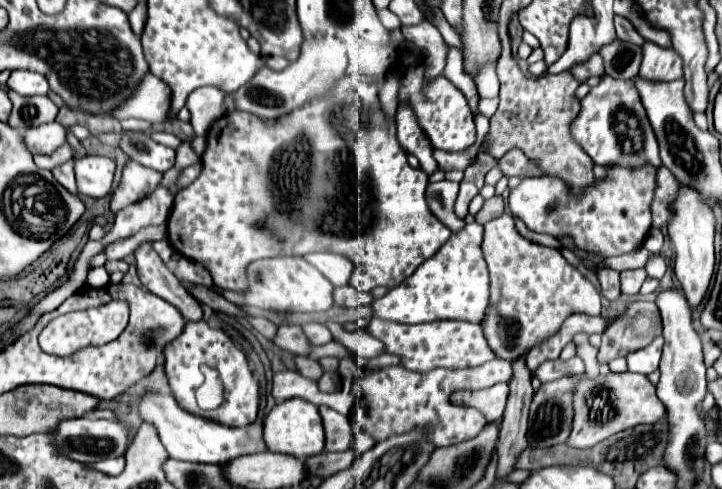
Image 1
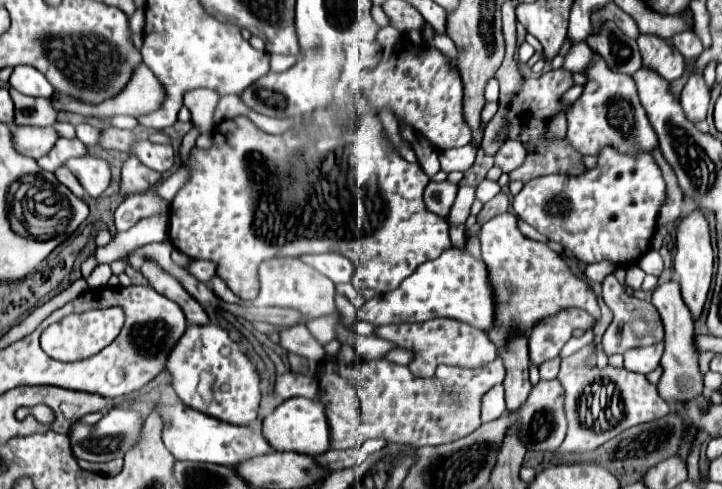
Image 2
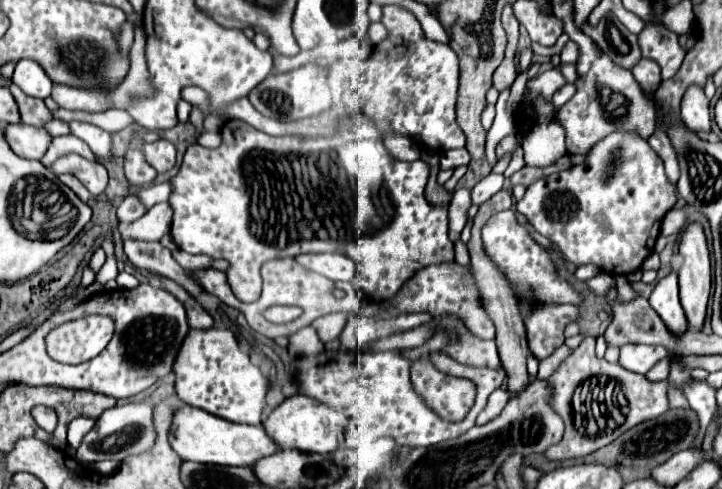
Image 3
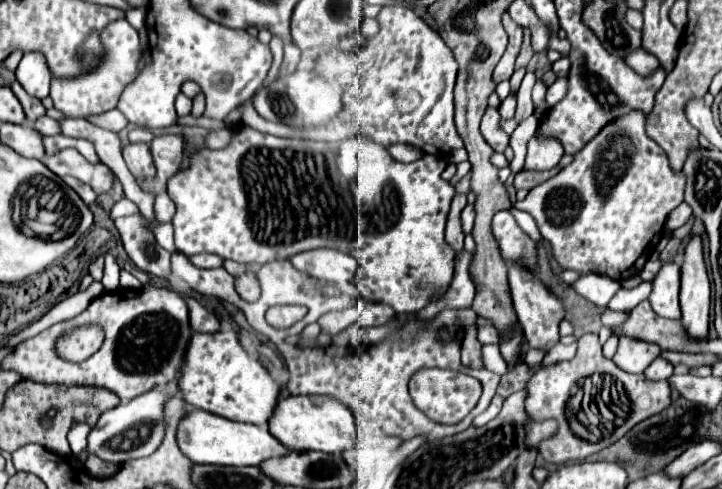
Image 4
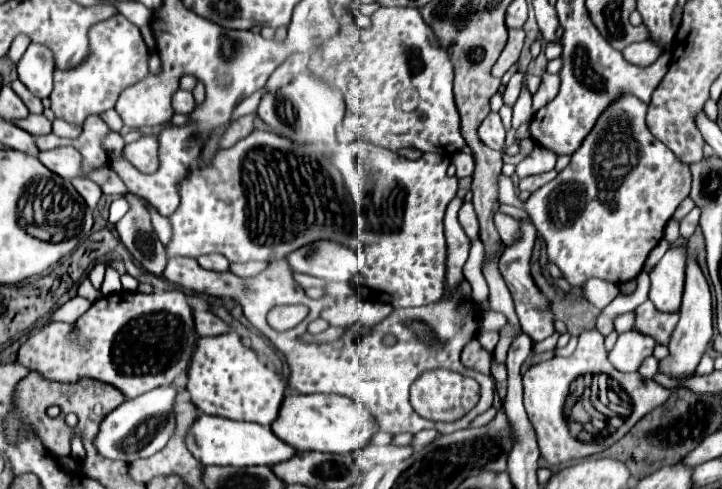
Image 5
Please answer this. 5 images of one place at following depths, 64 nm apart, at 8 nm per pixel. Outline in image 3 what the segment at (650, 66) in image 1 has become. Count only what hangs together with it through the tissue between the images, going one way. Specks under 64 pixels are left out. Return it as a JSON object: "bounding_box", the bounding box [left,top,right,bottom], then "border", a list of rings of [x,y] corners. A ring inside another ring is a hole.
{"bounding_box":[638,24,686,80],"border":[[[658,24],[644,26],[644,30],[638,34],[638,46],[642,50],[642,58],[658,62],[664,80],[672,78],[680,70],[686,56],[678,44],[678,36]]]}

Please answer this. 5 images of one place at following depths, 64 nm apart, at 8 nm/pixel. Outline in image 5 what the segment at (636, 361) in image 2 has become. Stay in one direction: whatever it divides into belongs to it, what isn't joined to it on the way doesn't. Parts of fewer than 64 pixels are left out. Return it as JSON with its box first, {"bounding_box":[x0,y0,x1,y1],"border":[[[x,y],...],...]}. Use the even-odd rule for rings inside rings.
{"bounding_box":[610,330,656,372],"border":[[[636,330],[618,336],[614,350],[610,352],[610,362],[620,372],[638,372],[642,362],[652,356],[656,342],[648,336],[640,336]]]}

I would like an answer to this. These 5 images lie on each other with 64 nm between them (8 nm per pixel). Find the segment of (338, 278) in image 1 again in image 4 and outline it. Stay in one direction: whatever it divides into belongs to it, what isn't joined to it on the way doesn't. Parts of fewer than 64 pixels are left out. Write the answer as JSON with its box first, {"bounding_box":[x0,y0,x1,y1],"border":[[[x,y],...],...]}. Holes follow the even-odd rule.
{"bounding_box":[290,250,356,282],"border":[[[308,250],[290,258],[290,262],[310,276],[328,280],[328,282],[348,282],[356,274],[356,258],[338,250]]]}

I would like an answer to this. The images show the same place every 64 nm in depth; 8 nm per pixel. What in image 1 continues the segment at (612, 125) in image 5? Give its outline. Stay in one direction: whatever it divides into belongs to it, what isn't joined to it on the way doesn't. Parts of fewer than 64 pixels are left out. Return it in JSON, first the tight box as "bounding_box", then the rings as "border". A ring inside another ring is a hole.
{"bounding_box":[510,166,656,260],"border":[[[612,166],[608,172],[608,180],[598,180],[582,196],[568,192],[564,182],[552,176],[522,180],[510,190],[510,212],[534,232],[546,232],[556,238],[572,236],[576,248],[594,260],[638,250],[652,226],[650,204],[656,188],[656,168],[644,166],[640,170],[626,170]]]}

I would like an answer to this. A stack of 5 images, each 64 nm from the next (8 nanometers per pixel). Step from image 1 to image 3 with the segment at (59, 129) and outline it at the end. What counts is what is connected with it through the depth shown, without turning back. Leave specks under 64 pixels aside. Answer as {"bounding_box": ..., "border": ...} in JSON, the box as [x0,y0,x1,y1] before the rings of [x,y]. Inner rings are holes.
{"bounding_box":[6,124,52,160],"border":[[[8,124],[6,140],[18,156],[40,160],[46,154],[46,150],[52,142],[52,136],[44,128],[26,126],[26,124]]]}

